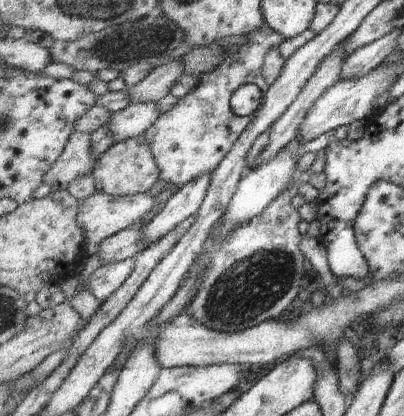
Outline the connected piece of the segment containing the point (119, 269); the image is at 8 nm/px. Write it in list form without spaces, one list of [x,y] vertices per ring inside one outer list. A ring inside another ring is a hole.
[[[133,257],[118,263],[102,265],[91,274],[86,282],[86,289],[102,303],[123,286],[135,267],[136,259]]]

